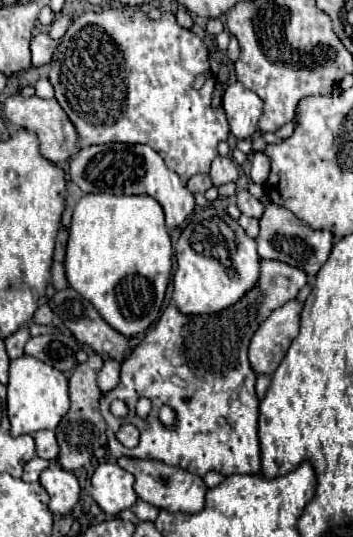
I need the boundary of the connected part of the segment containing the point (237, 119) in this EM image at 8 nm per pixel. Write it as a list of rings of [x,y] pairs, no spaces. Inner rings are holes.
[[[240,81],[228,85],[222,97],[222,107],[228,117],[230,133],[236,139],[248,139],[254,135],[260,115],[264,113],[262,99]]]

